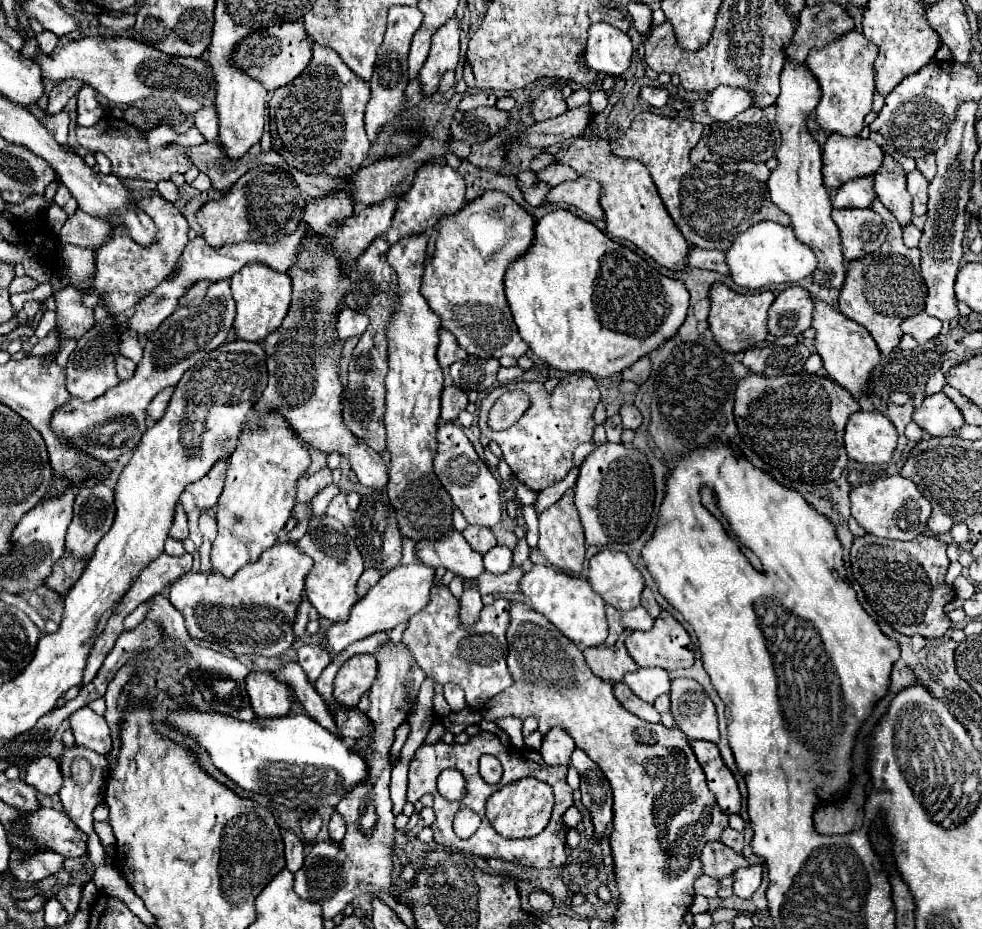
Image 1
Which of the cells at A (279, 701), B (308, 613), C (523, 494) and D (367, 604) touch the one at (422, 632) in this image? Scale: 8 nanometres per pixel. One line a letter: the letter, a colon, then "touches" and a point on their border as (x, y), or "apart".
A: apart
B: apart
C: apart
D: touches (426, 604)

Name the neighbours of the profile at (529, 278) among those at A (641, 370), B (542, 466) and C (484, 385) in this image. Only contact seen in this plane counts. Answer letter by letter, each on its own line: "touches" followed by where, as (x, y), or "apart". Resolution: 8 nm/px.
A: touches (633, 363)
B: touches (590, 375)
C: apart

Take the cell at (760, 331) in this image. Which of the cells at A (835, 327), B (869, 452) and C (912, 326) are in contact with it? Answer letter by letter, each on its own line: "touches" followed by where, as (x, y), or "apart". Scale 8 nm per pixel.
A: apart
B: apart
C: apart

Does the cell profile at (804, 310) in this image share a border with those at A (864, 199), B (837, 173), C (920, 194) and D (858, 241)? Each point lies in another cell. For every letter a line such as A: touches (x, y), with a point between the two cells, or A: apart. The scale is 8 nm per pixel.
A: apart
B: apart
C: apart
D: apart

